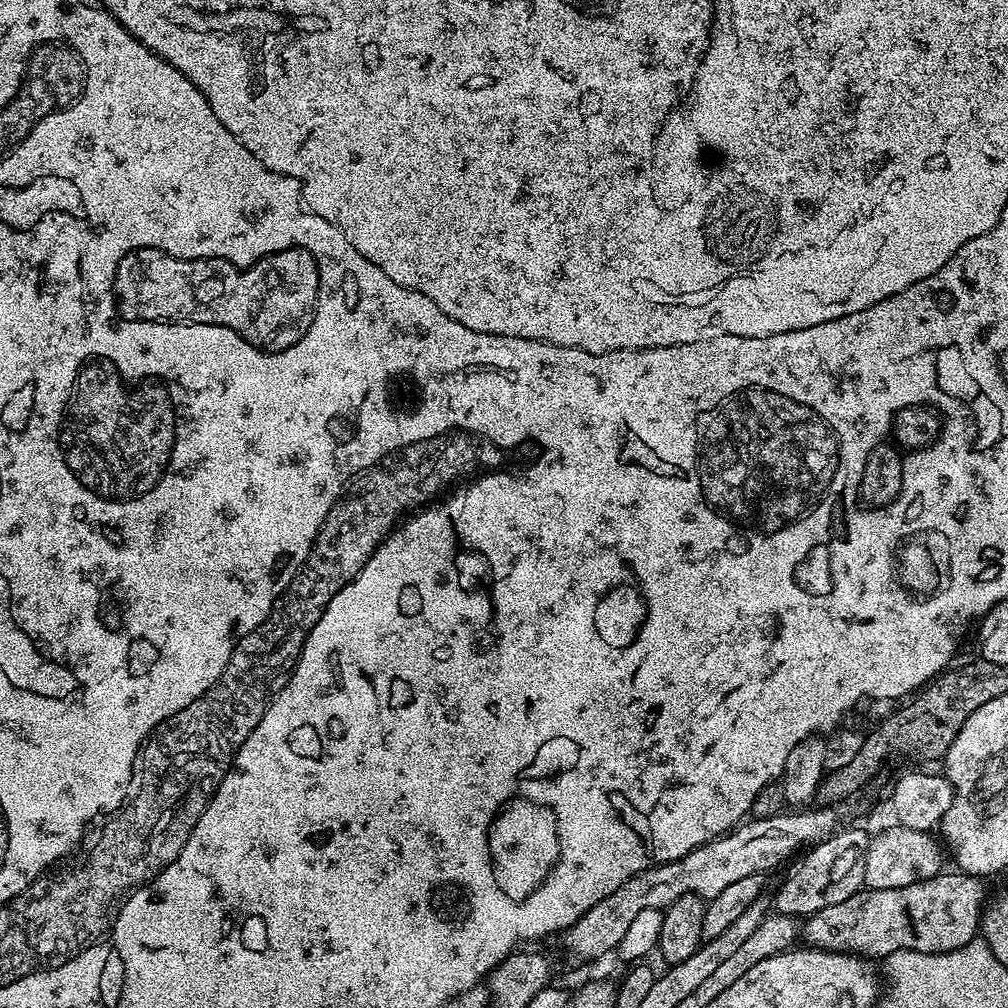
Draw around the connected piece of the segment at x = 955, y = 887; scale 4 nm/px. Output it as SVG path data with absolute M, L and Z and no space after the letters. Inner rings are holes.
M959 870L941 871L939 876L933 880L923 880L922 882L914 882L910 886L898 886L890 890L878 890L877 888L865 887L863 890L856 892L850 898L846 898L846 902L838 902L838 906L826 906L826 910L818 910L814 915L807 917L802 924L802 940L809 948L820 948L823 952L846 952L850 956L858 956L867 958L872 962L883 961L890 954L894 954L898 950L918 950L919 952L953 952L962 946L966 946L972 940L977 939L980 931L980 916L984 912L986 903L986 895L984 896L985 881L978 876L969 876L966 872Z

